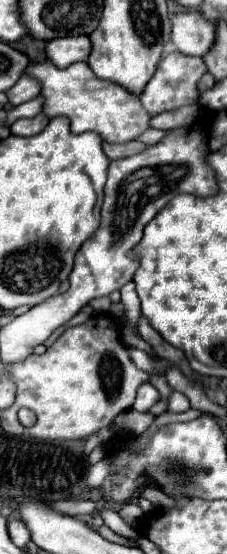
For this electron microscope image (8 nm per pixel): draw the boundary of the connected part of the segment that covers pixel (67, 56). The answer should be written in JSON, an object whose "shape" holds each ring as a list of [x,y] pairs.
{"shape":[[[67,36],[67,38],[53,38],[47,42],[47,58],[57,68],[67,68],[73,62],[85,60],[89,56],[91,42],[87,36]]]}

